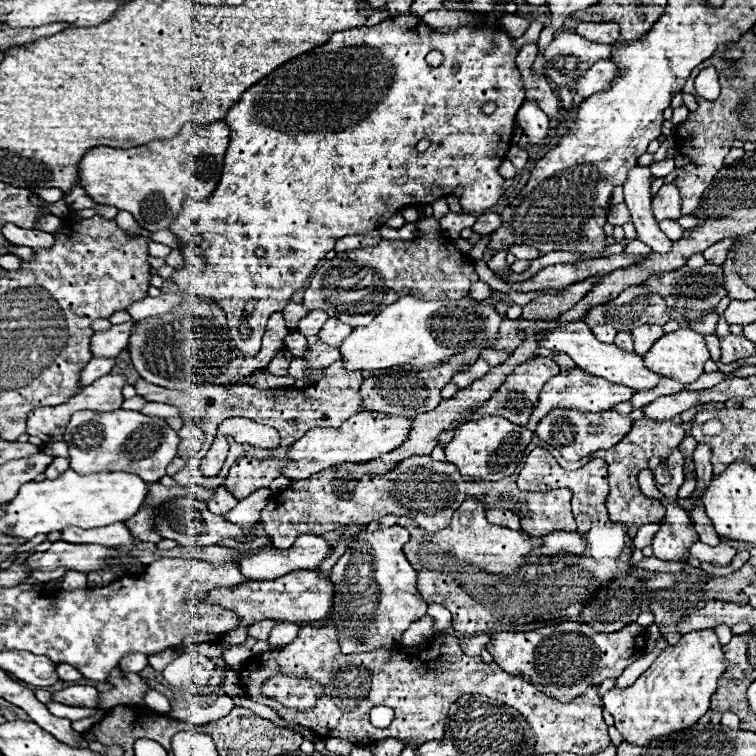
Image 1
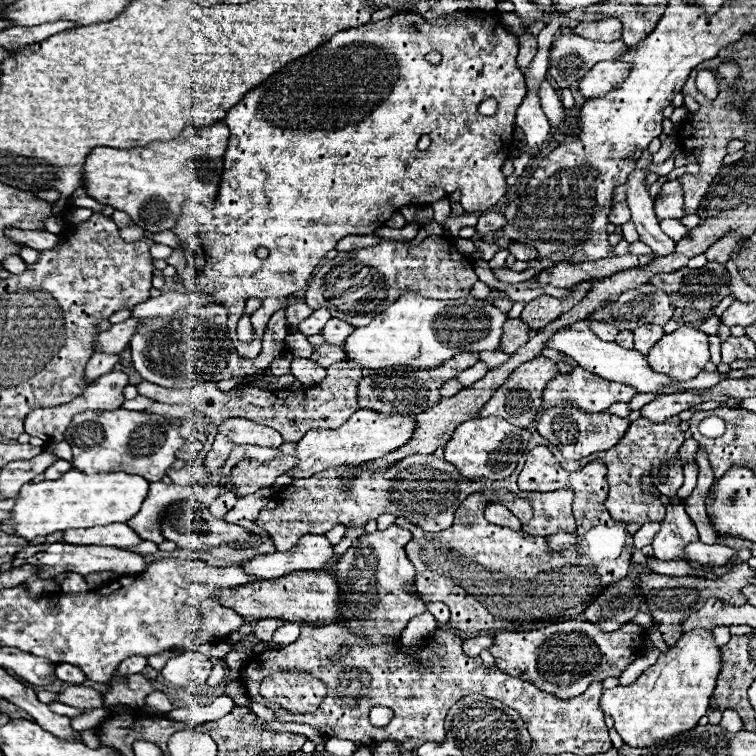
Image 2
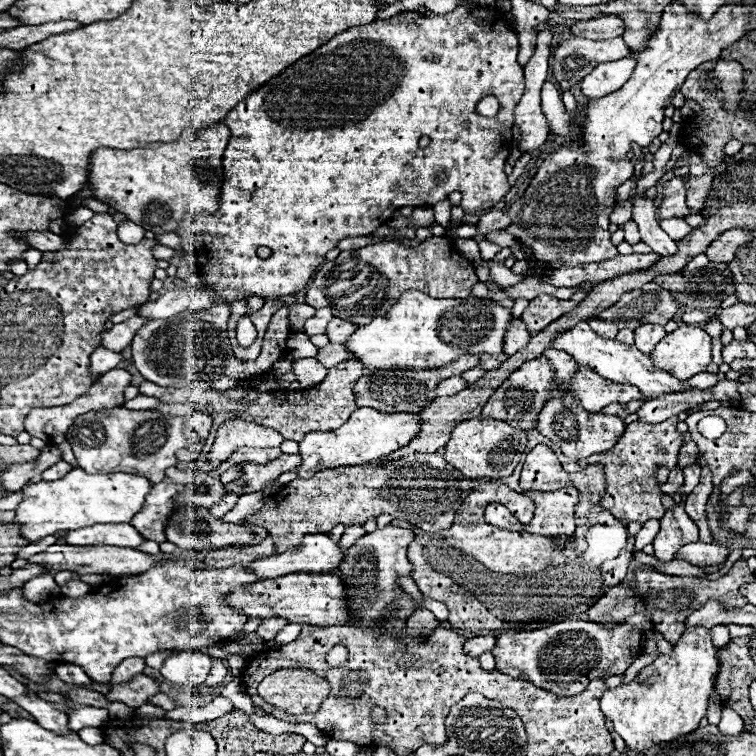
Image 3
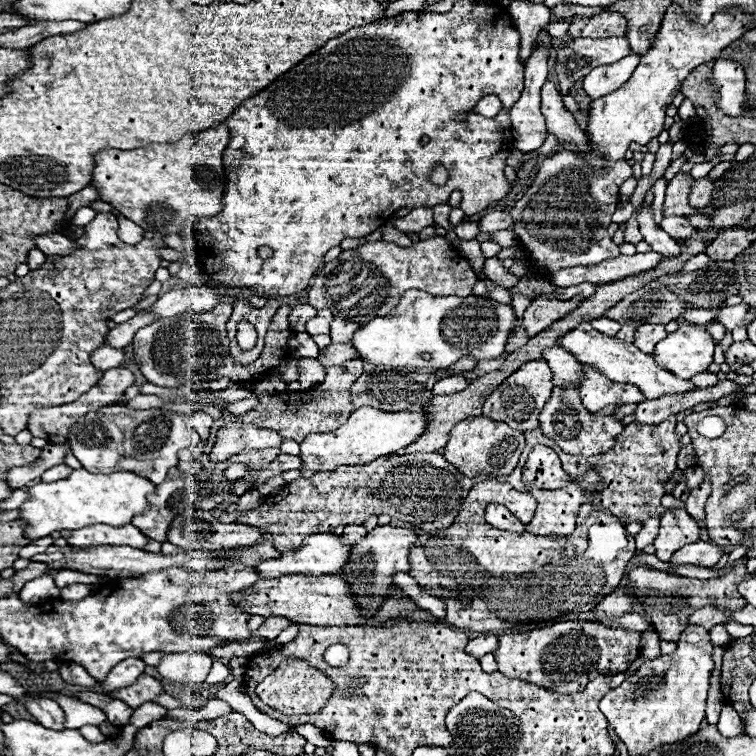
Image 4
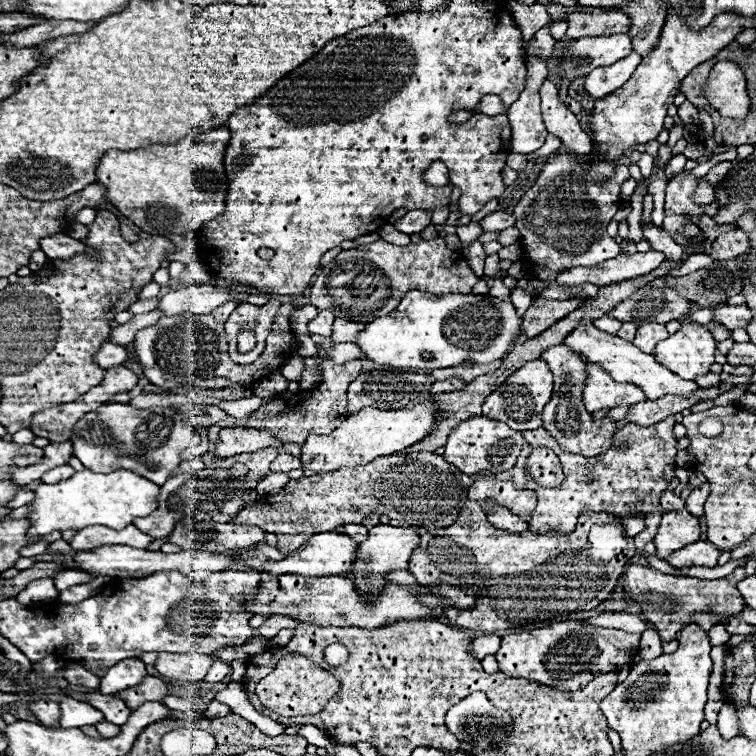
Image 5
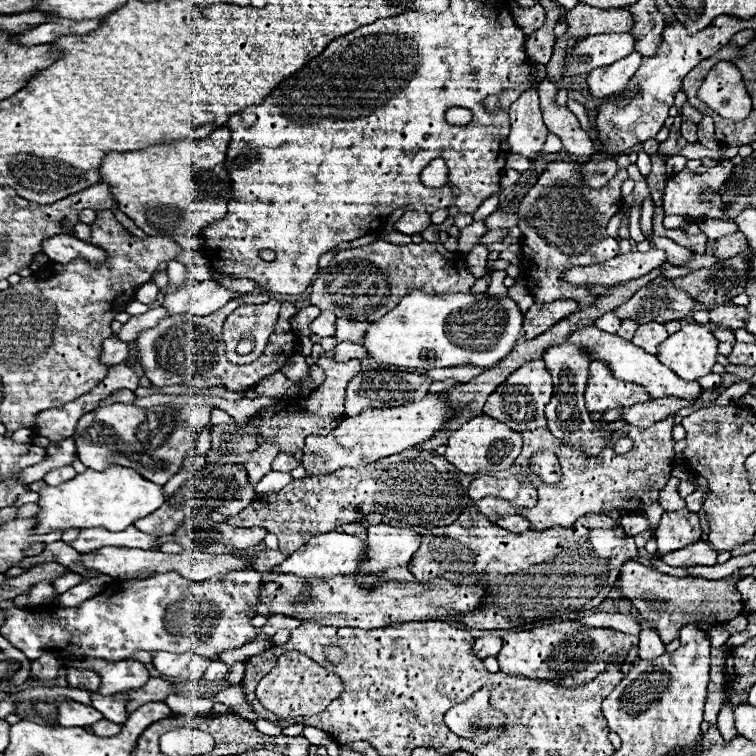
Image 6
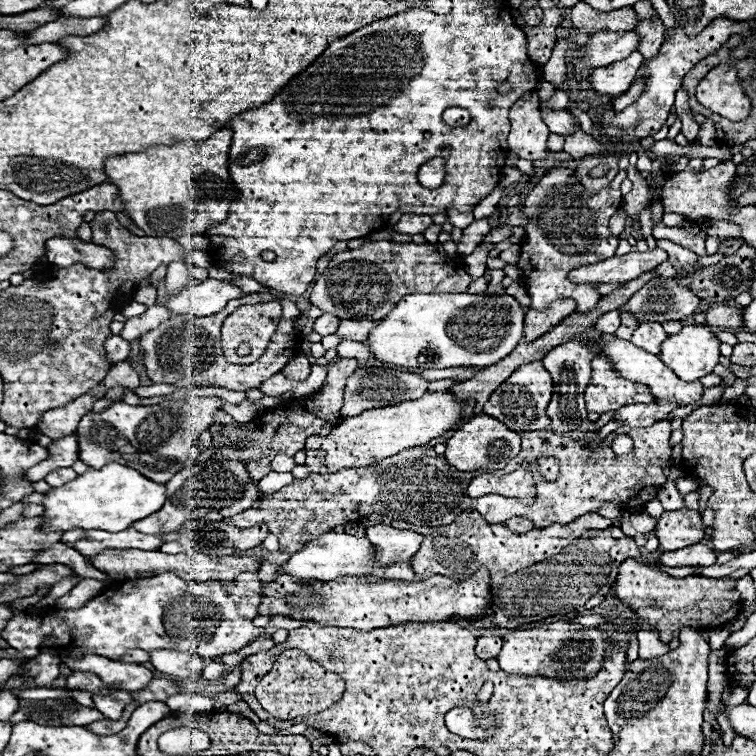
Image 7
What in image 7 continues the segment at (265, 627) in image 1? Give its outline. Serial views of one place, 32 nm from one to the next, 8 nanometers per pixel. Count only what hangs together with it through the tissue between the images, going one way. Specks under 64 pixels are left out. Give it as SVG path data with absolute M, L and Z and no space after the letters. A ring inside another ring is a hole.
M274 616L274 618L270 620L270 624L266 626L266 632L268 632L268 634L272 634L272 630L278 630L278 628L294 630L294 628L296 628L296 624L294 624L294 620L290 620L290 618L284 618L284 616Z

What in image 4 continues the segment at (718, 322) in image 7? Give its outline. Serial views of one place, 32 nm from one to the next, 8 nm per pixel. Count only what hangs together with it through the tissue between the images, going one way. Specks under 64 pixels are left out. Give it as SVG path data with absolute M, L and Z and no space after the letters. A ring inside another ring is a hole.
M736 304L716 310L716 322L720 322L726 330L734 330L736 326L748 326L754 320L754 308L748 304Z

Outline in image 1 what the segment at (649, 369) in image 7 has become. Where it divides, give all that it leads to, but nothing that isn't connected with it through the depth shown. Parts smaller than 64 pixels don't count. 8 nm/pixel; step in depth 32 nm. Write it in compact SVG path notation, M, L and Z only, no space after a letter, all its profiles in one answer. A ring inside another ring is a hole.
M572 322L572 324L564 324L564 326L558 326L554 328L550 334L544 336L544 340L540 342L542 348L550 348L550 350L558 350L558 352L564 352L568 356L572 356L572 360L576 362L576 366L580 366L582 370L588 370L590 374L594 376L600 376L600 378L606 378L614 384L624 384L624 386L630 386L634 388L636 392L642 392L642 390L652 390L658 386L658 382L664 378L664 376L656 376L656 372L648 370L644 366L644 358L636 352L626 352L622 348L618 348L616 344L604 344L600 340L596 340L596 336L592 334L592 330L588 328L586 322Z

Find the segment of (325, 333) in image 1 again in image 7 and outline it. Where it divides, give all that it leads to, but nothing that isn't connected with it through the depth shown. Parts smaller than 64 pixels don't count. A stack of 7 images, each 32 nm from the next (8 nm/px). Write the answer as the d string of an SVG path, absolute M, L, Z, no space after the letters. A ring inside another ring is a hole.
M340 320L338 334L346 340L356 340L356 342L366 342L368 332L376 328L378 320Z

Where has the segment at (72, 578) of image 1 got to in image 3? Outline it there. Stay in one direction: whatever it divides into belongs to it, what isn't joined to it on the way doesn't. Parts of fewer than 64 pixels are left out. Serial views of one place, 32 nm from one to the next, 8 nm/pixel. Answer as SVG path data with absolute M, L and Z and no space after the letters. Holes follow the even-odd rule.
M72 580L72 582L66 582L62 586L62 596L64 598L80 598L80 596L86 596L92 592L92 586L80 582L80 580Z

